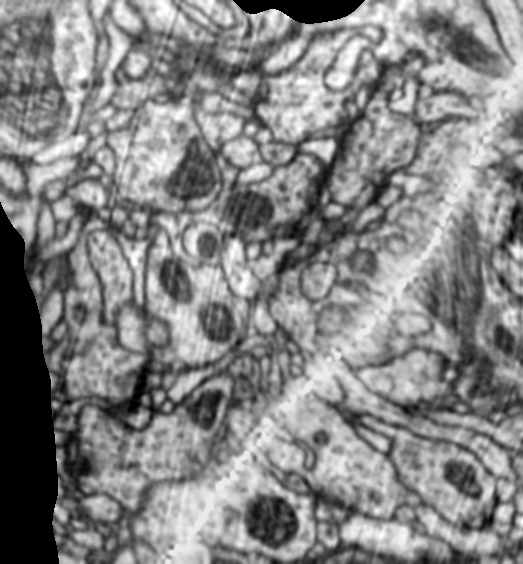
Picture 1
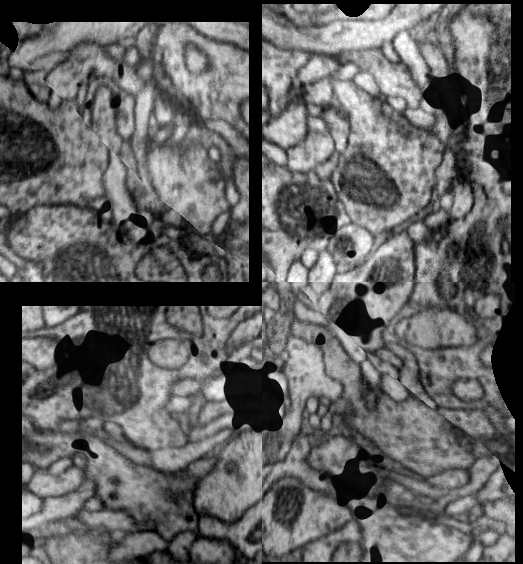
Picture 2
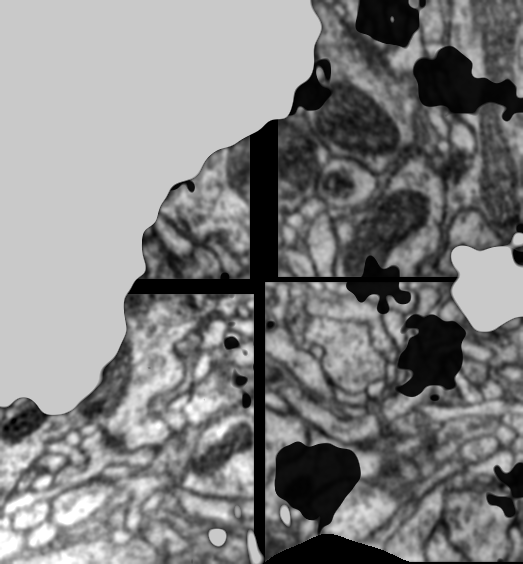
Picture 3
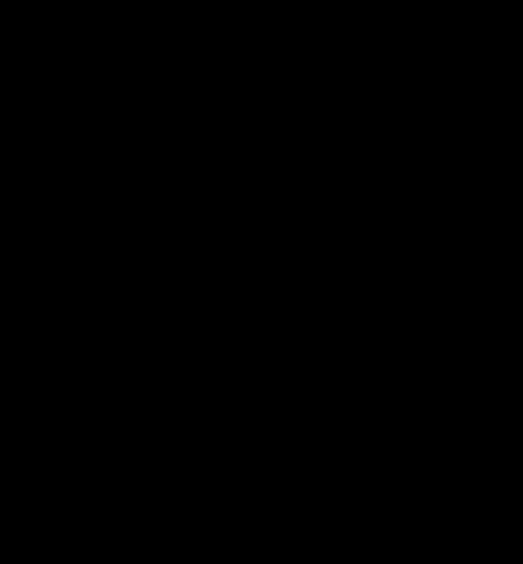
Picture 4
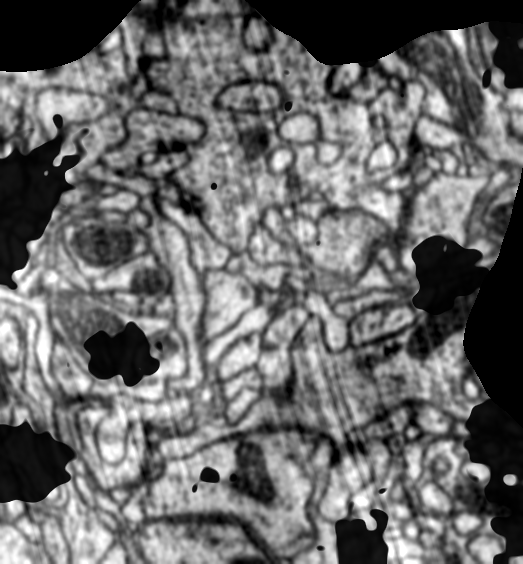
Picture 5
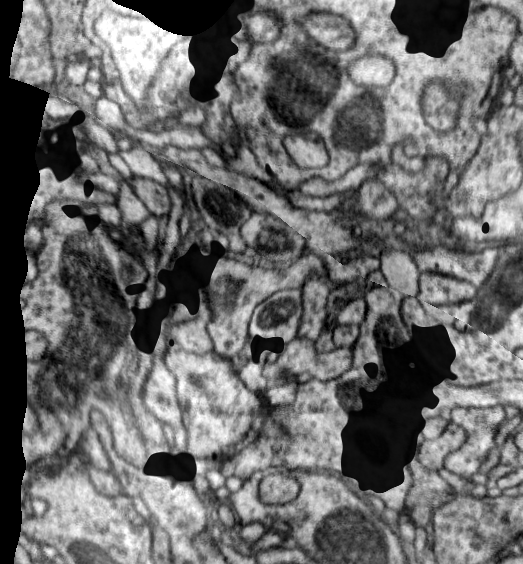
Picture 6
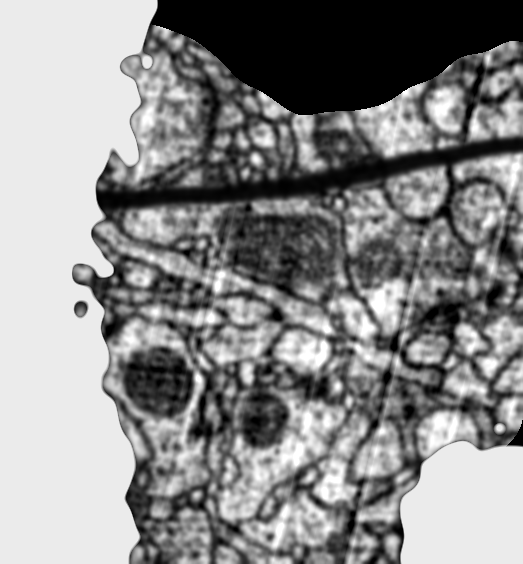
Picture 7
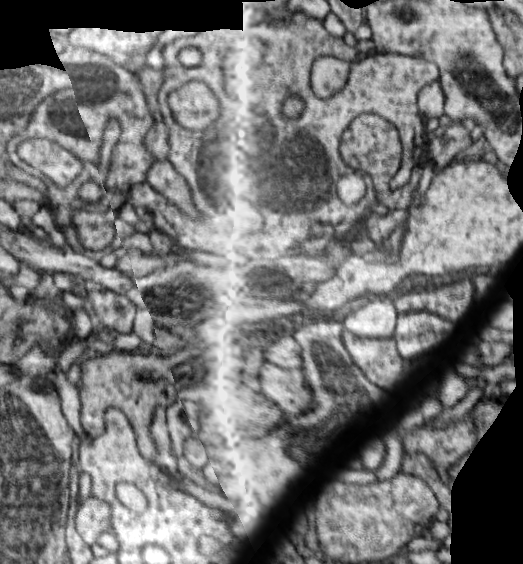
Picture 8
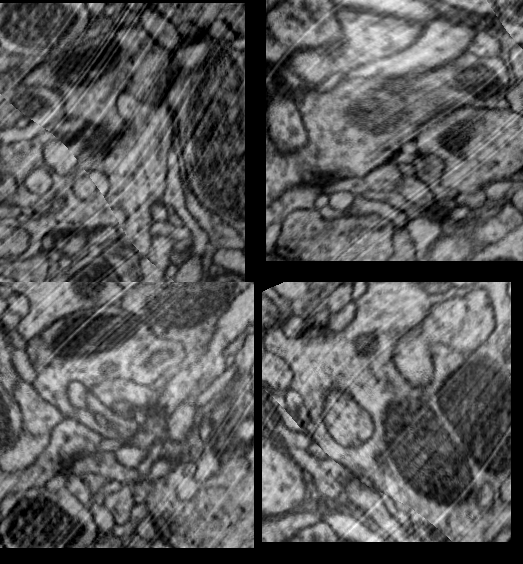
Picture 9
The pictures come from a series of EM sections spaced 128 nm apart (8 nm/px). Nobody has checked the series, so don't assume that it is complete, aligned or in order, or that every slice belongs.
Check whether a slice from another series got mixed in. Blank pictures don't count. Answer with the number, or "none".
7

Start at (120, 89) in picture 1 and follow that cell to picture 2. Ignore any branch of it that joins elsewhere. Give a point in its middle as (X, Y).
(392, 79)

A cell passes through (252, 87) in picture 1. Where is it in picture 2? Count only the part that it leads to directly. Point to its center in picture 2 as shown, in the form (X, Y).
(318, 65)

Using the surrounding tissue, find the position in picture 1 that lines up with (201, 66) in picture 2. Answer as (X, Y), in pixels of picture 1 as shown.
(335, 83)

